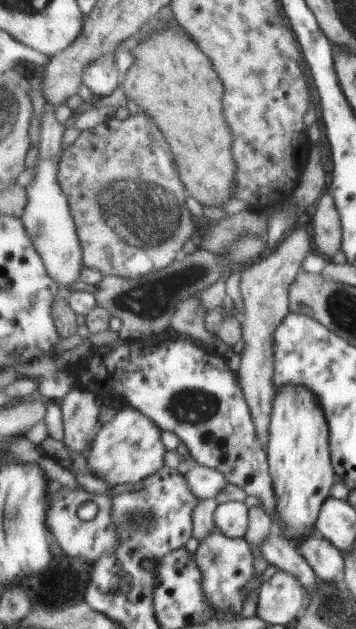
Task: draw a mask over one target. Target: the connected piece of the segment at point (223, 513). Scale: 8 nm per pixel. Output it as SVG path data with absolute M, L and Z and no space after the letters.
M239 501L221 503L215 511L216 528L233 538L246 538L250 525L250 508Z

